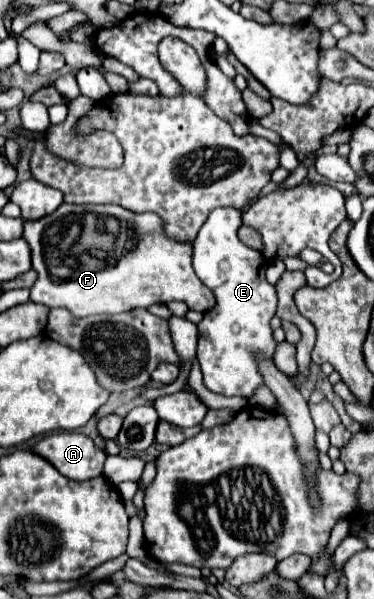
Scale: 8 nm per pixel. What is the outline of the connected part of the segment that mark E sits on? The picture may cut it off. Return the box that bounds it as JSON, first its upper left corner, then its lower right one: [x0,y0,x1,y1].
[193,208,277,400]

